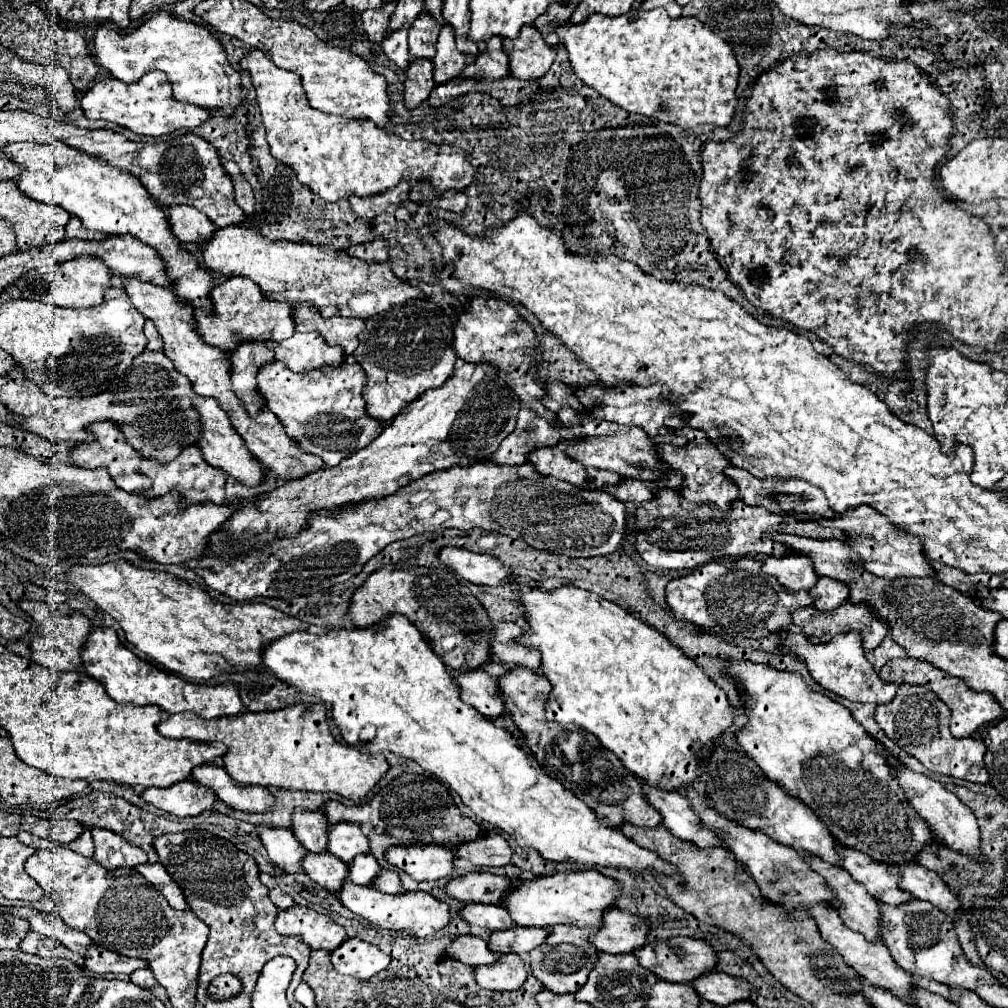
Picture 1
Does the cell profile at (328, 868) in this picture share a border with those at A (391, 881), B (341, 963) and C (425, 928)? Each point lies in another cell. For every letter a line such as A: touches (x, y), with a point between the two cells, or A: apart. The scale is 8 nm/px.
A: apart
B: apart
C: touches (341, 886)

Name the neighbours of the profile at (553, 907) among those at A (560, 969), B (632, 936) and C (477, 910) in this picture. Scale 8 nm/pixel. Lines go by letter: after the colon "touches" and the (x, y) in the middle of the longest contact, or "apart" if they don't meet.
A: touches (573, 925)
B: touches (602, 915)
C: touches (507, 913)

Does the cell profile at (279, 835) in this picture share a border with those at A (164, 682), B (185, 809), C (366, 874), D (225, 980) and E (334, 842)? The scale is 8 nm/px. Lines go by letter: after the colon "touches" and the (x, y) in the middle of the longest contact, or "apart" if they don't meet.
A: apart
B: apart
C: apart
D: apart
E: apart

